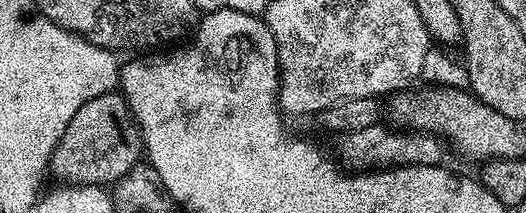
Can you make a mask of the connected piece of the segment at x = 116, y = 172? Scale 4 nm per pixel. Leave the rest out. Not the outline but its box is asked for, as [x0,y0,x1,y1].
[49,91,144,187]

